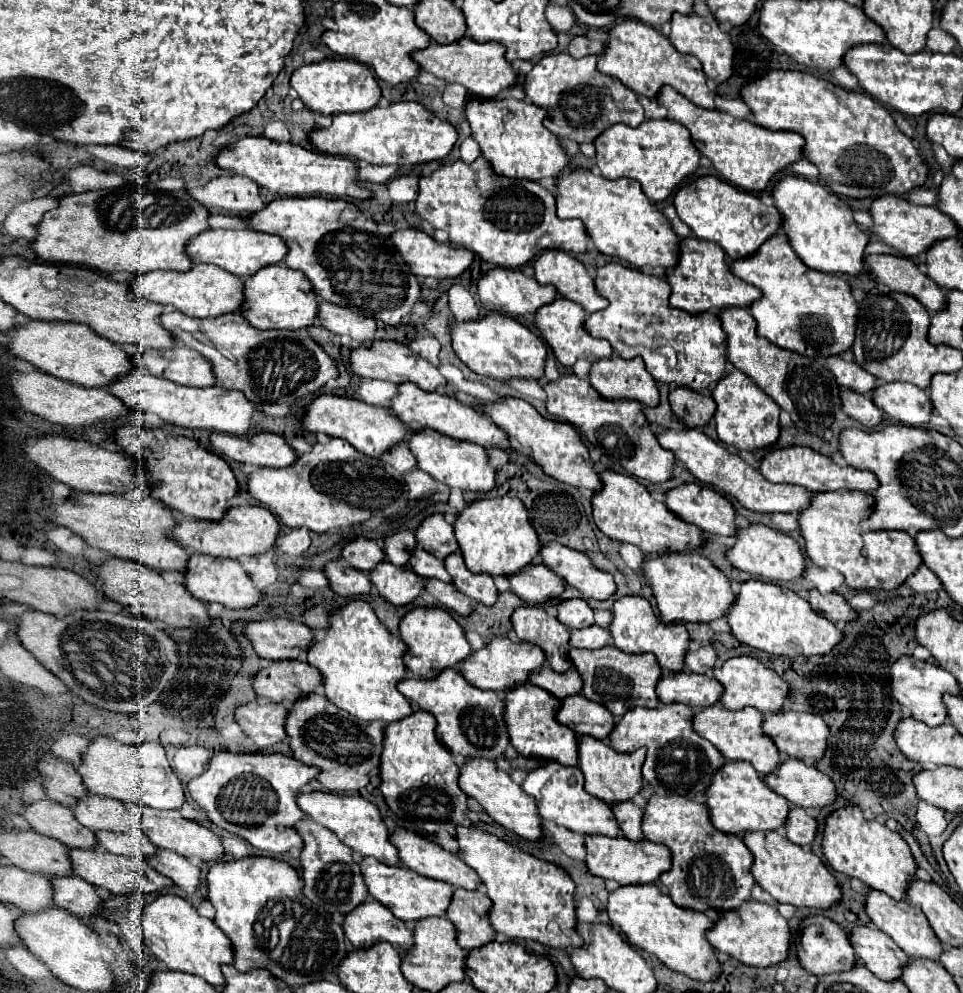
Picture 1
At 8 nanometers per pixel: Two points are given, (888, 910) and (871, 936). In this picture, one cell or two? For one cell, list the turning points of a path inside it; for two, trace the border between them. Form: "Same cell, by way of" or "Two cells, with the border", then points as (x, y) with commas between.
Two cells, with the border (870, 923), (878, 927), (883, 933), (889, 935), (908, 955), (908, 958)

